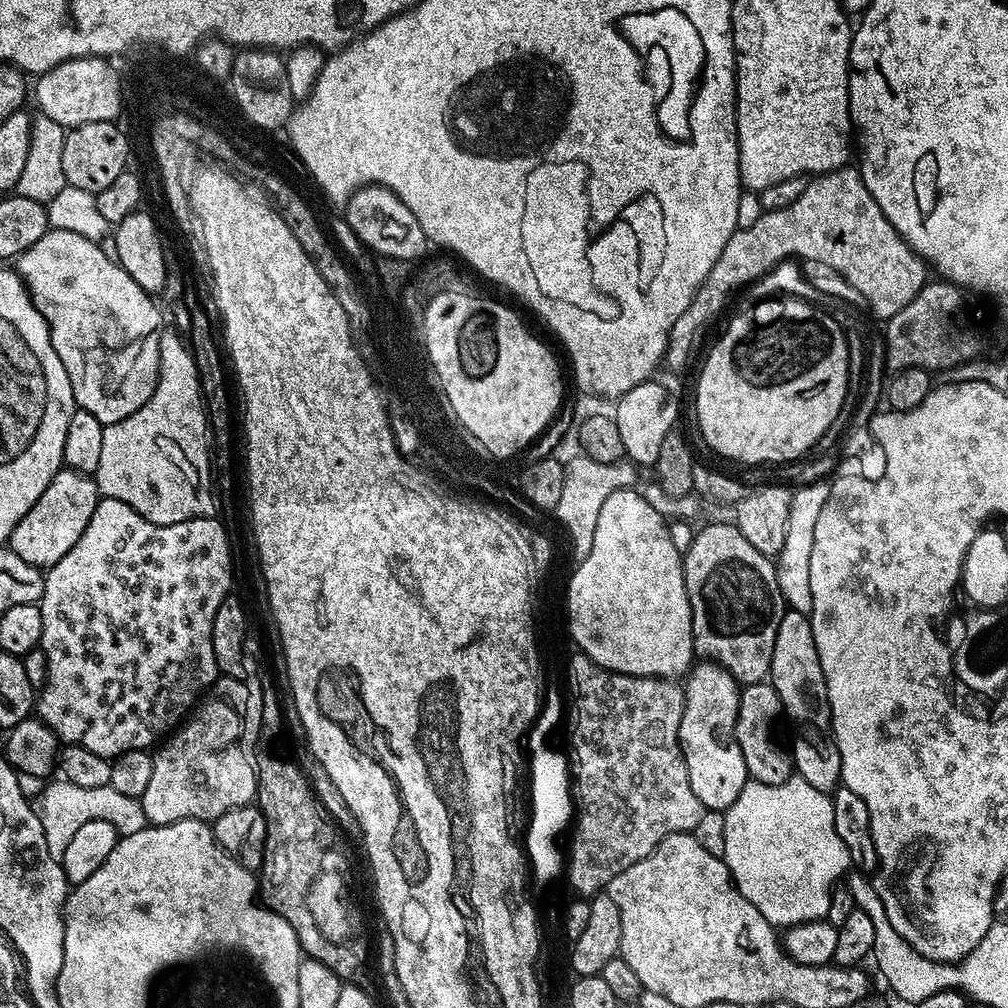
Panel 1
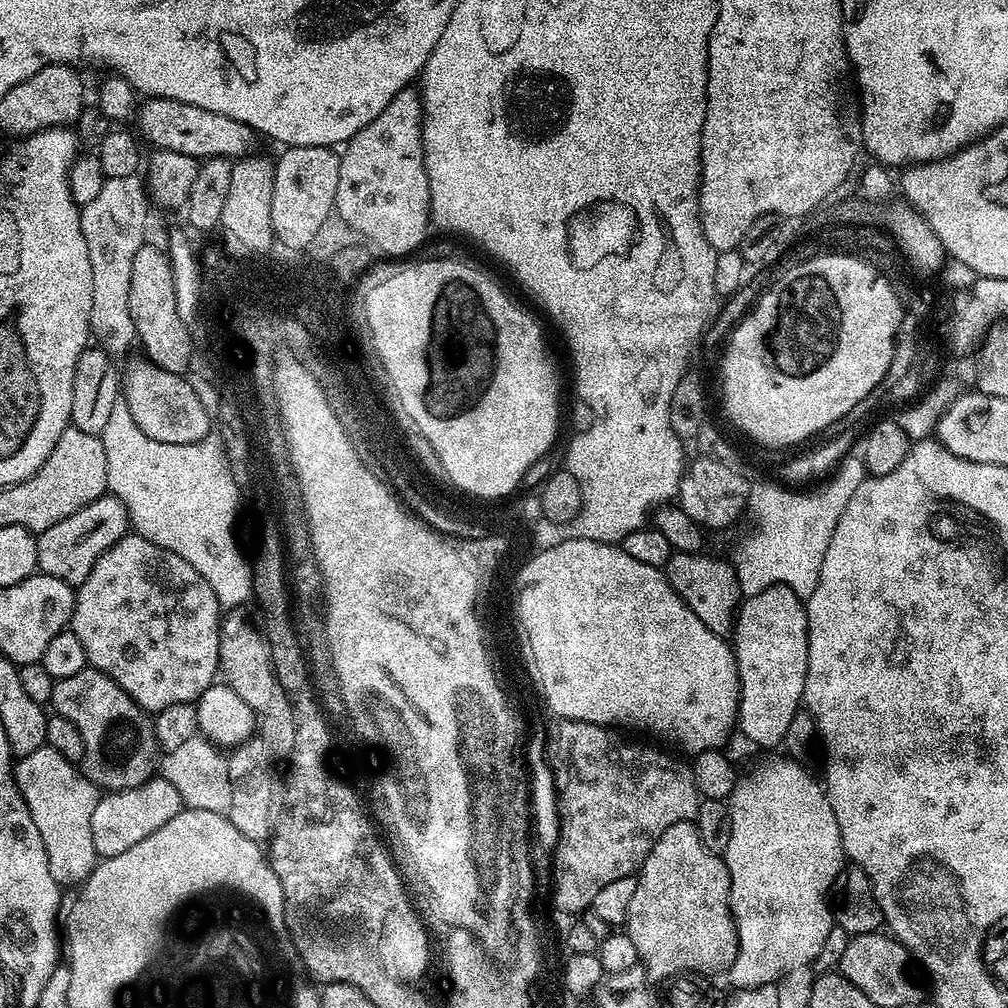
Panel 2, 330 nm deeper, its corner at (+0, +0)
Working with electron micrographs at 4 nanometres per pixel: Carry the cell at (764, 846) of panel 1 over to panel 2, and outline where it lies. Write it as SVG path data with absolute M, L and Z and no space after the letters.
M768 754L764 761L761 762L760 765L757 766L756 769L753 770L749 776L741 775L736 782L736 788L733 790L730 797L730 811L732 814L732 829L730 830L730 842L726 846L726 850L722 853L722 859L728 868L728 873L730 874L730 898L728 901L730 902L730 906L732 907L732 921L736 923L736 937L738 938L738 950L736 951L736 957L734 958L734 962L728 968L726 973L726 979L732 983L731 987L733 989L739 988L750 988L750 987L760 987L766 986L767 984L775 984L777 980L780 980L784 974L790 972L790 970L797 969L798 966L802 966L803 964L811 965L819 950L822 948L823 942L826 940L826 936L830 933L832 926L834 925L834 921L832 919L832 910L829 904L830 893L832 890L832 883L836 880L836 876L842 870L842 865L845 863L846 857L844 855L844 847L842 846L842 838L840 837L840 831L838 830L838 818L834 818L834 810L830 806L830 802L828 801L828 793L821 781L819 779L816 780L811 776L810 773L807 772L803 767L805 766L803 763L797 762L787 755L780 754L780 756L772 756L776 754Z

